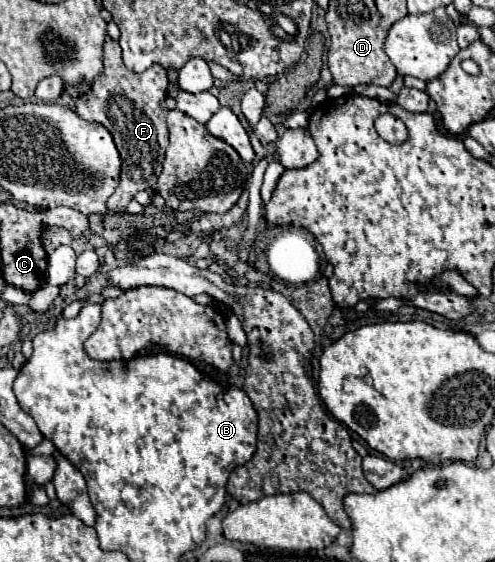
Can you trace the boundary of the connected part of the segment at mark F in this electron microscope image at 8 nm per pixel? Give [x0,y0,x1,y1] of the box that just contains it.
[74,38,168,212]

